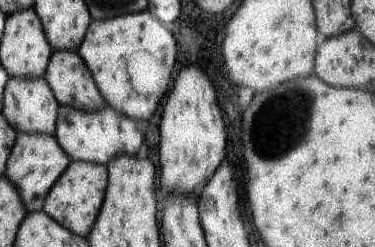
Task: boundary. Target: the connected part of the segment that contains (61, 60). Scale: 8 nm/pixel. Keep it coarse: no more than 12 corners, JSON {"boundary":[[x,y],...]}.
{"boundary":[[54,50],[44,77],[62,106],[107,102],[77,50]]}

